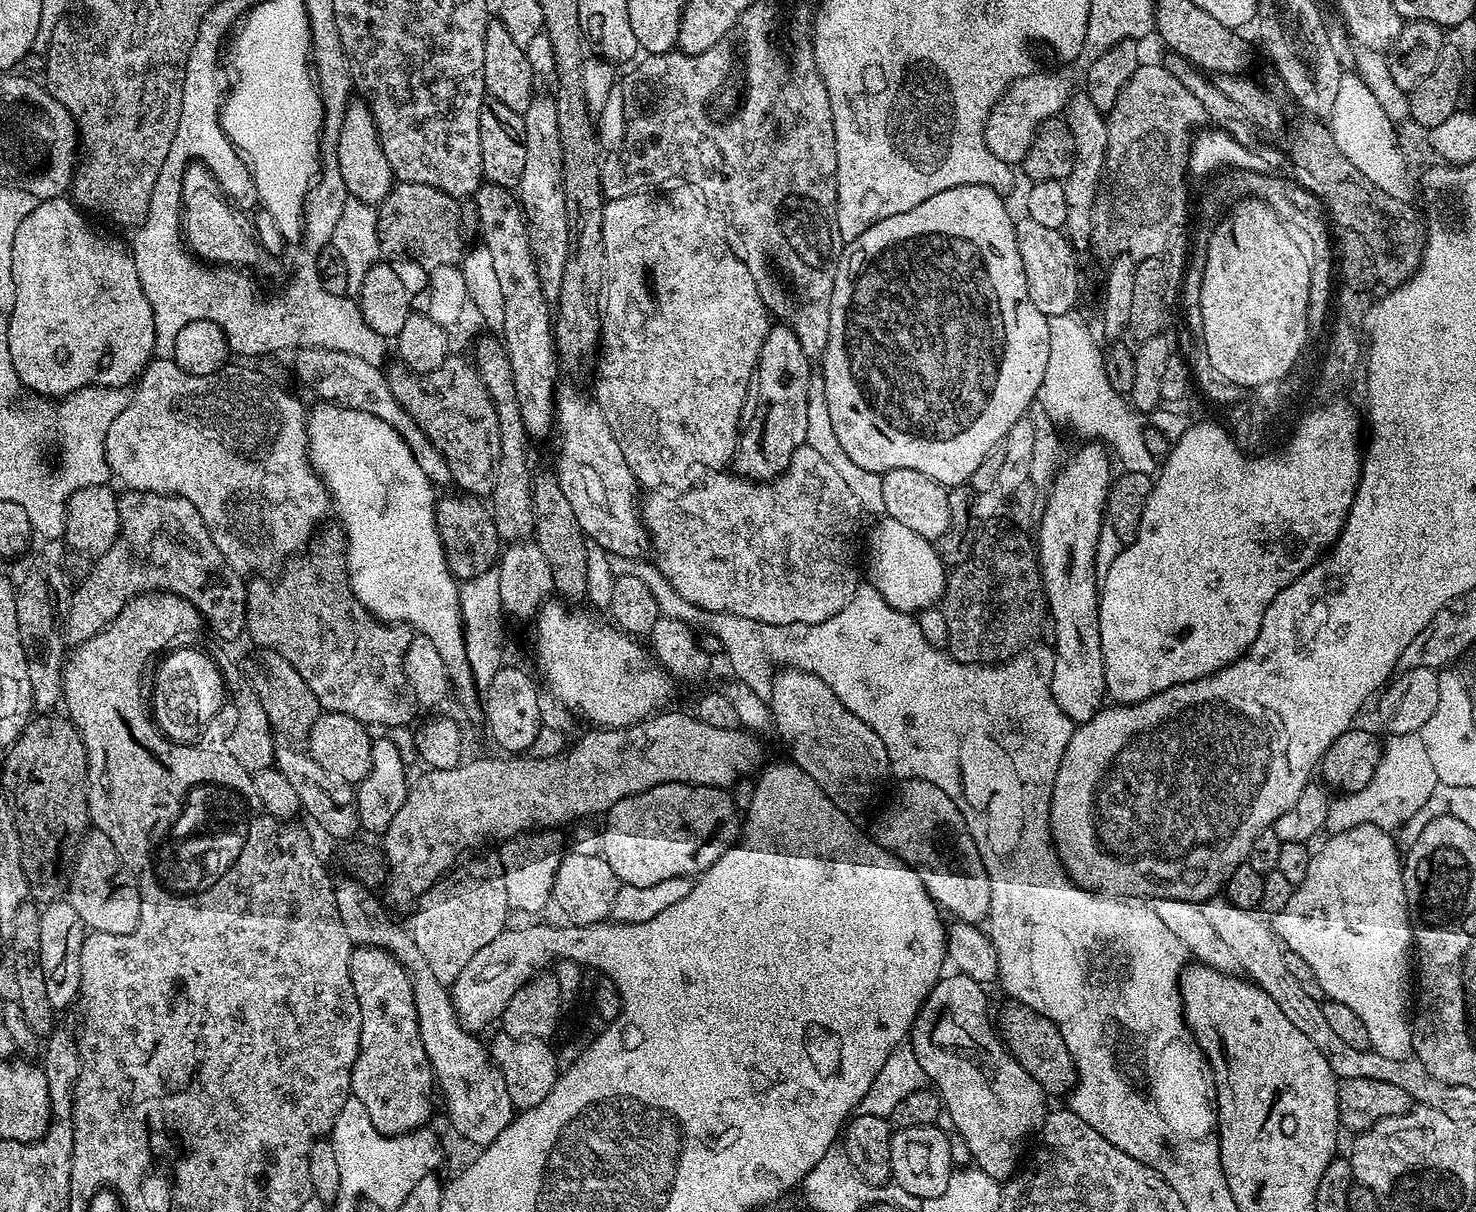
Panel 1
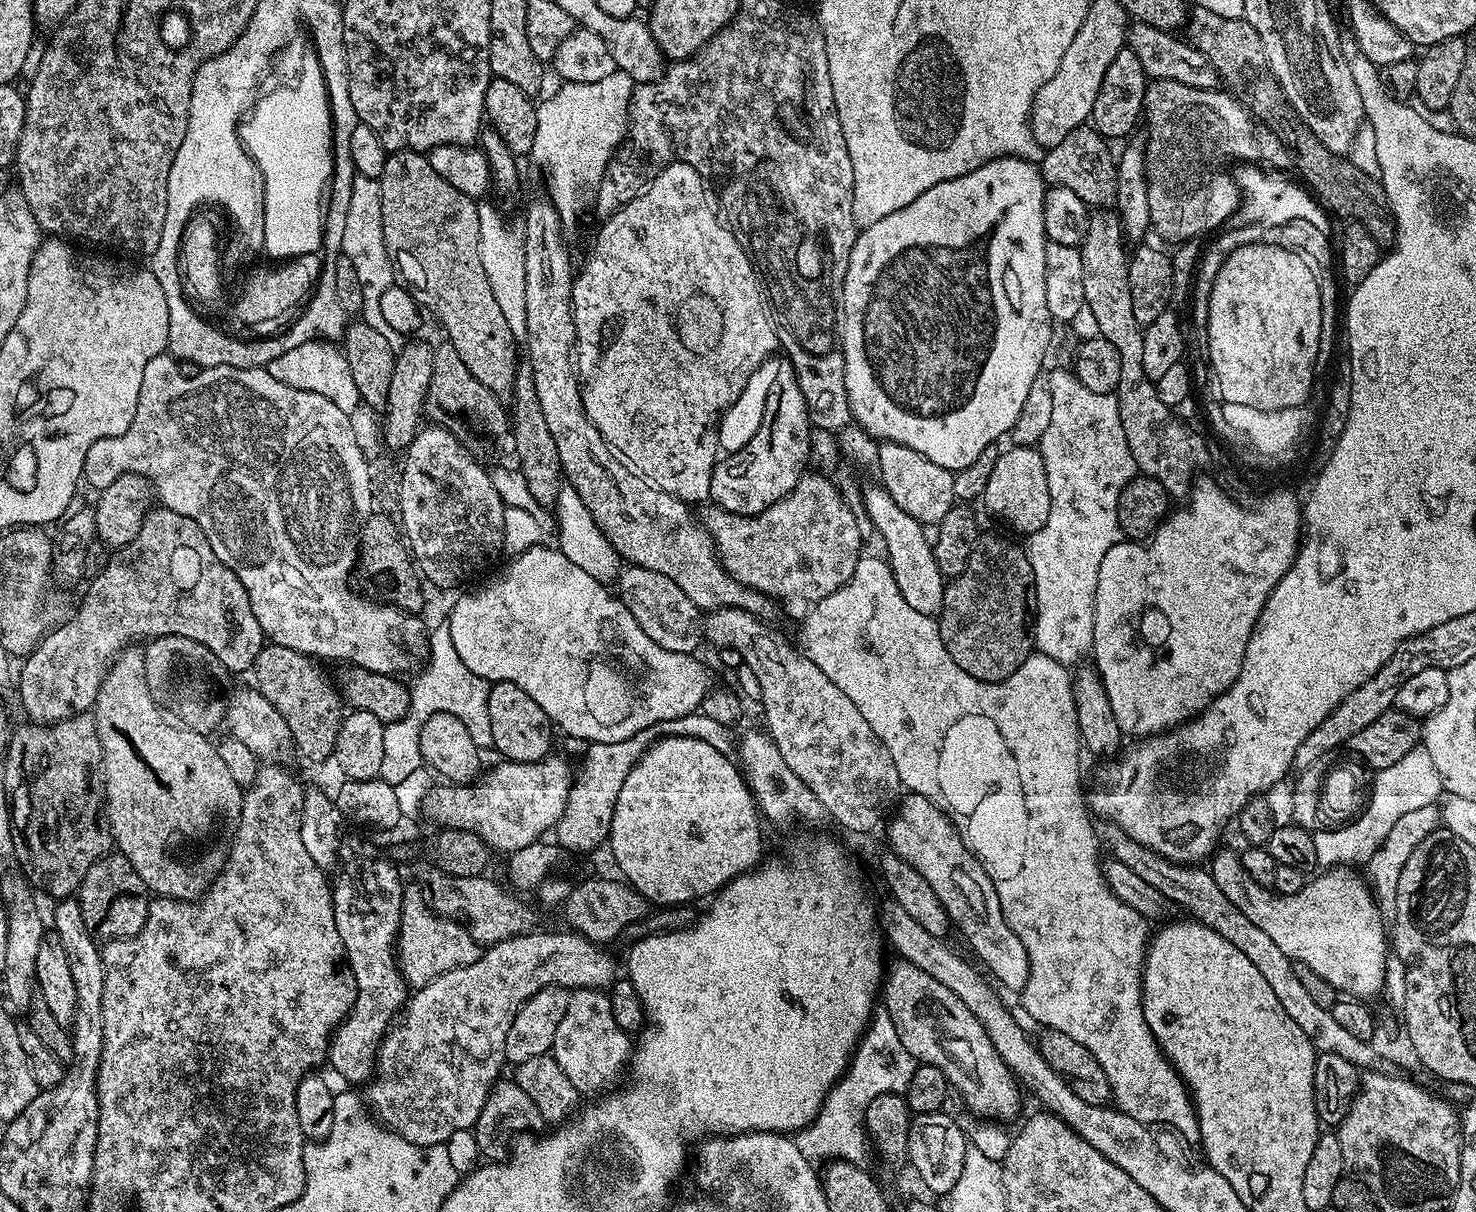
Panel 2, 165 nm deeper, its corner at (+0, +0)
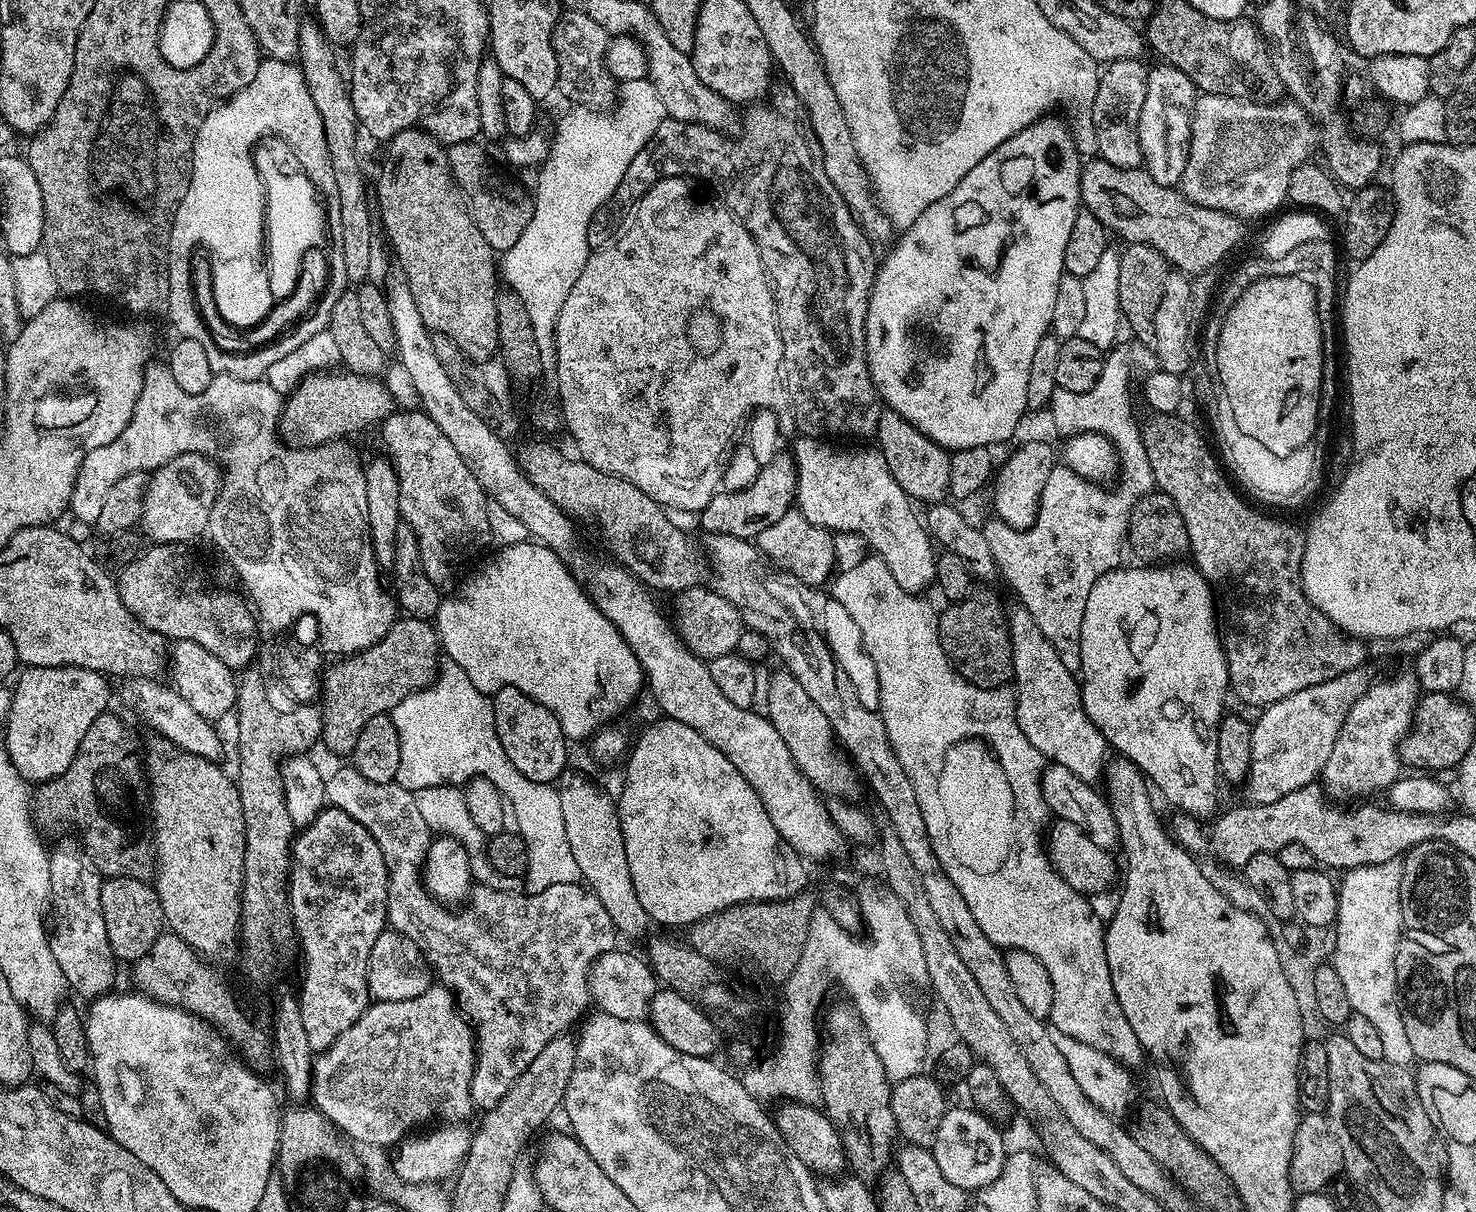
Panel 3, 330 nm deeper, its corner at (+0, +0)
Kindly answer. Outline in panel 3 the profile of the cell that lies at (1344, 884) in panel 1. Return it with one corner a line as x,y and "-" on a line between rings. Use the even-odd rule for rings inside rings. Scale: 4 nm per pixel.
1168,562
1163,566
1136,566
1127,568
1121,566
1110,572
1101,572
1098,586
1090,590
1090,598
1086,598
1086,614
1082,614
1082,634
1080,635
1080,670
1078,680
1080,697
1084,703
1086,714
1093,726
1108,740
1109,745
1121,757
1129,760
1143,772
1150,781
1151,787
1160,791
1170,803
1185,816
1195,816
1201,822
1208,822
1217,815
1216,782
1218,773
1216,759
1218,758
1219,726
1225,715
1224,699
1229,699
1228,663
1224,657
1224,642
1221,629
1218,627
1218,608
1212,601
1213,585
1200,575
1200,569
1191,563

